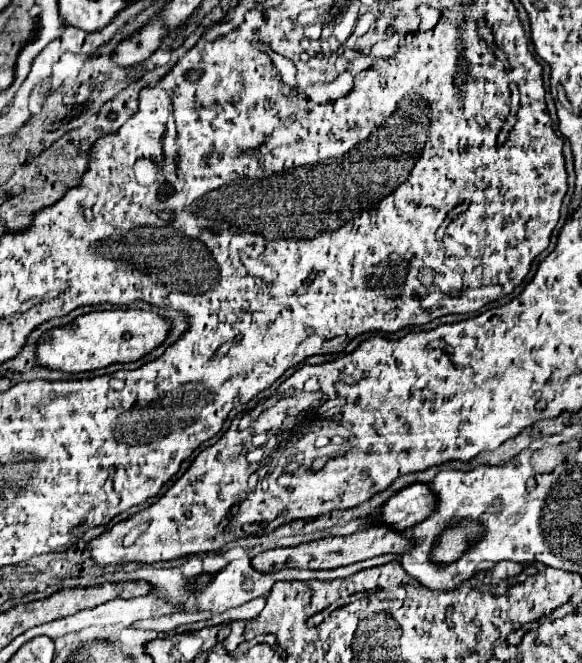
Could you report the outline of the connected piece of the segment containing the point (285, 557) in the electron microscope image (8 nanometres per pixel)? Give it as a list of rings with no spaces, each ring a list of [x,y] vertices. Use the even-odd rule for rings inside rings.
[[[370,526],[364,530],[358,530],[350,536],[328,536],[316,542],[306,542],[294,548],[276,548],[276,550],[268,550],[262,552],[258,556],[252,558],[252,566],[254,570],[260,572],[276,572],[282,568],[338,568],[338,566],[346,566],[346,564],[354,564],[366,558],[374,558],[386,552],[394,552],[400,554],[404,550],[408,550],[410,540],[404,538],[400,532],[394,532],[386,526]]]

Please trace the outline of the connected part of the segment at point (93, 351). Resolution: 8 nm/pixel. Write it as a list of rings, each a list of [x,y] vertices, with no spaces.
[[[110,310],[90,312],[78,316],[72,324],[54,328],[44,334],[44,342],[38,346],[38,364],[50,370],[86,372],[106,368],[114,362],[134,362],[158,348],[172,328],[172,320],[156,312],[144,310]]]

